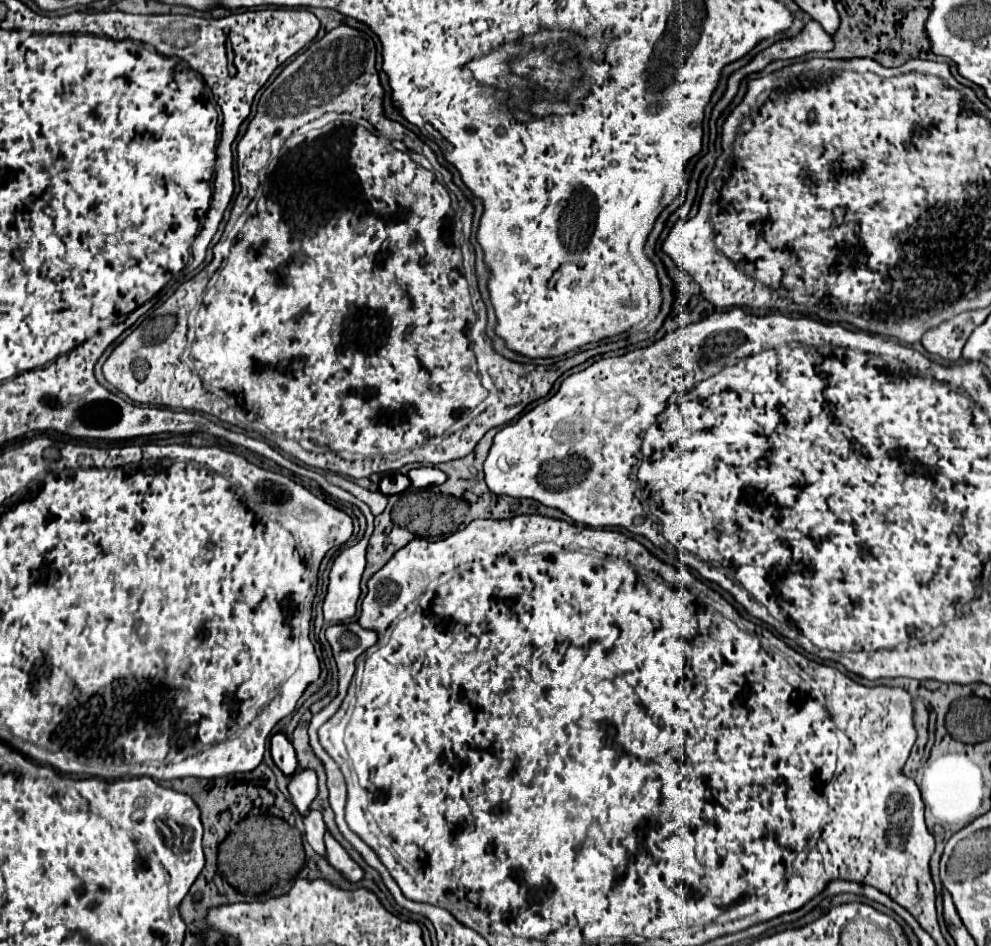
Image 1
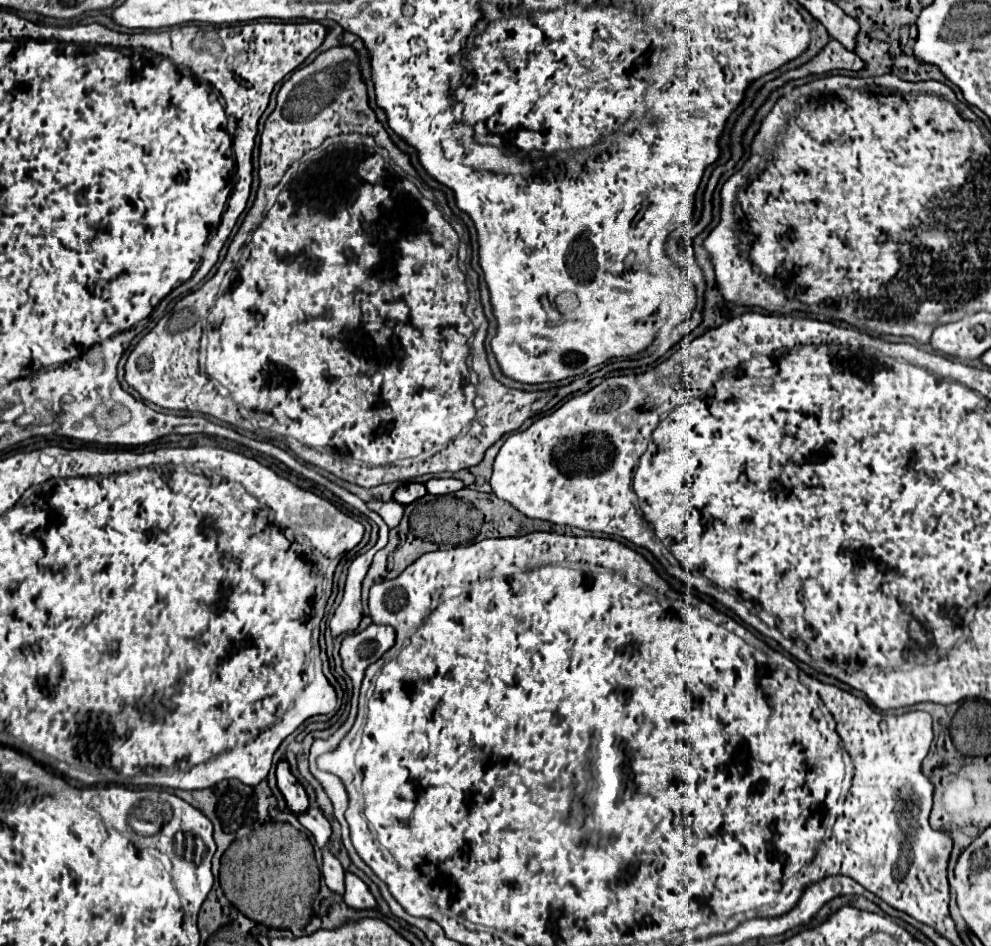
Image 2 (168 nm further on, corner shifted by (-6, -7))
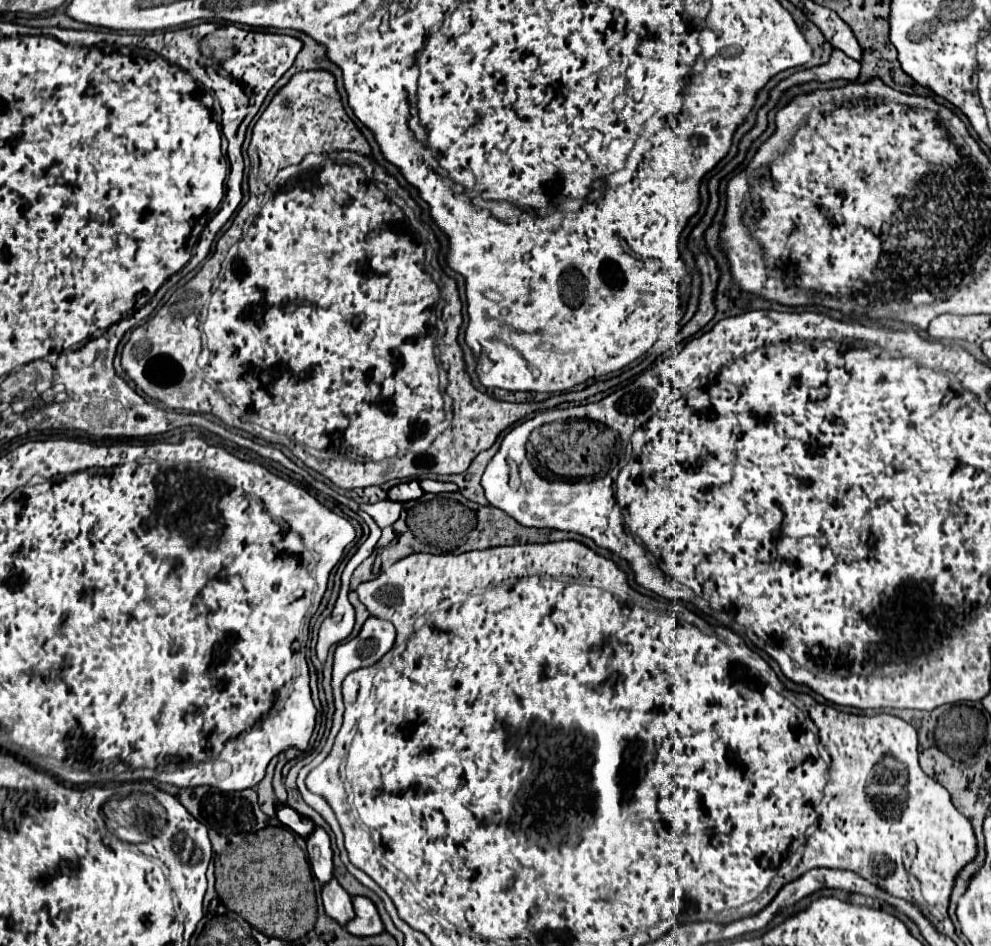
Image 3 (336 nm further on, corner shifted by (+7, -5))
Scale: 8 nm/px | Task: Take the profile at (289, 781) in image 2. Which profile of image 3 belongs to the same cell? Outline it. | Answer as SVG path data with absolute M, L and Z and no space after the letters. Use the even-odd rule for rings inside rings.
M279 804L279 806L277 806L277 816L279 816L279 820L281 820L289 830L293 830L293 832L295 832L297 836L301 836L301 838L309 838L309 836L313 834L313 830L315 830L315 824L313 824L309 818L297 814L297 812L291 810L289 806Z

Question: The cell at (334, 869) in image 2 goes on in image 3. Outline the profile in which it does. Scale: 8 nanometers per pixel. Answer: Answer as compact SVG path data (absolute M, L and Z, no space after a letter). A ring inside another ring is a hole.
M333 880L333 884L323 886L321 898L323 898L325 914L331 920L335 920L335 924L339 924L341 928L345 928L347 920L353 918L353 904L351 904L349 894L339 886L337 880Z

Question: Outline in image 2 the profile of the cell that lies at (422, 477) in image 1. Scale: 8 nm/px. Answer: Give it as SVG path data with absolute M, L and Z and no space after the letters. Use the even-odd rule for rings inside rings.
M432 478L424 486L426 486L428 494L450 494L450 492L464 488L464 484L456 478Z

